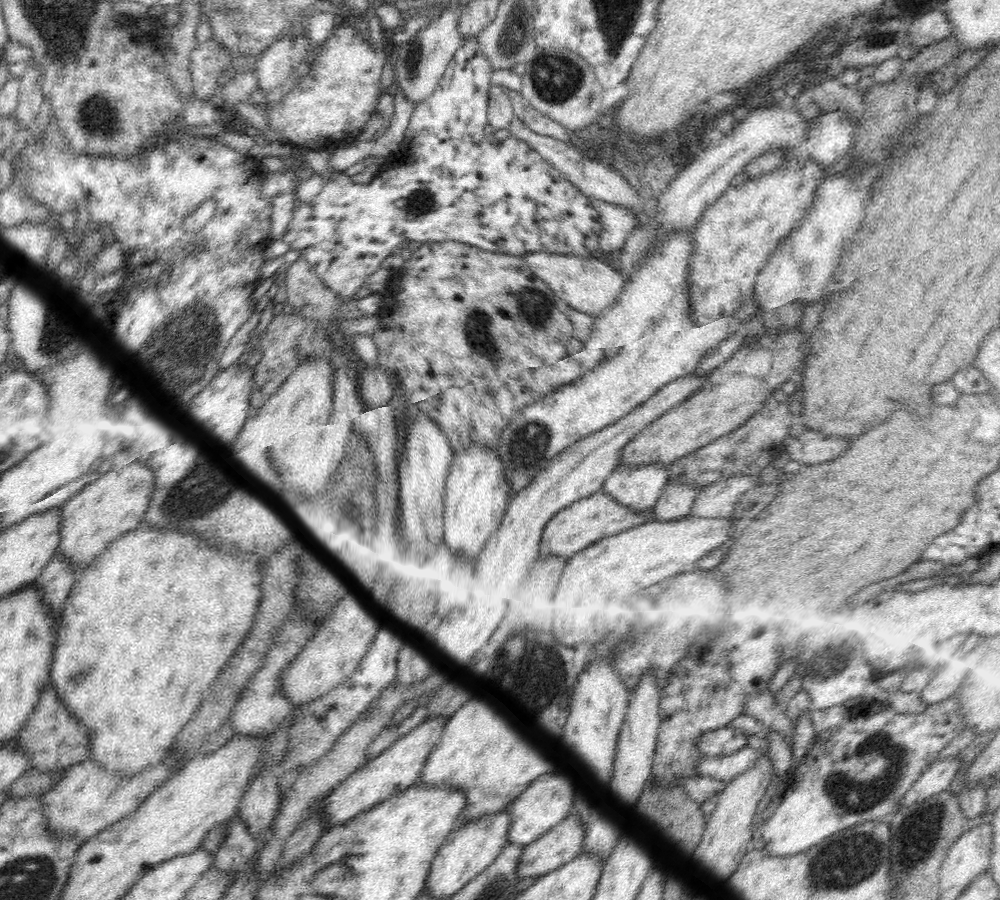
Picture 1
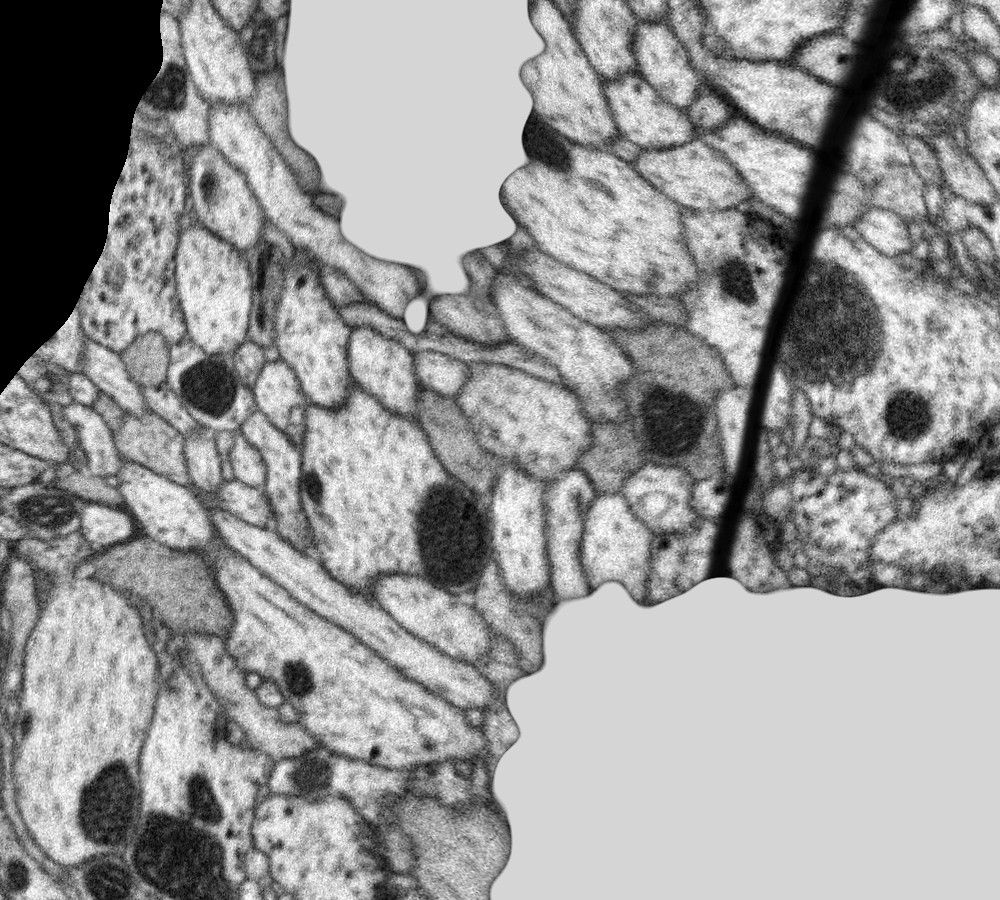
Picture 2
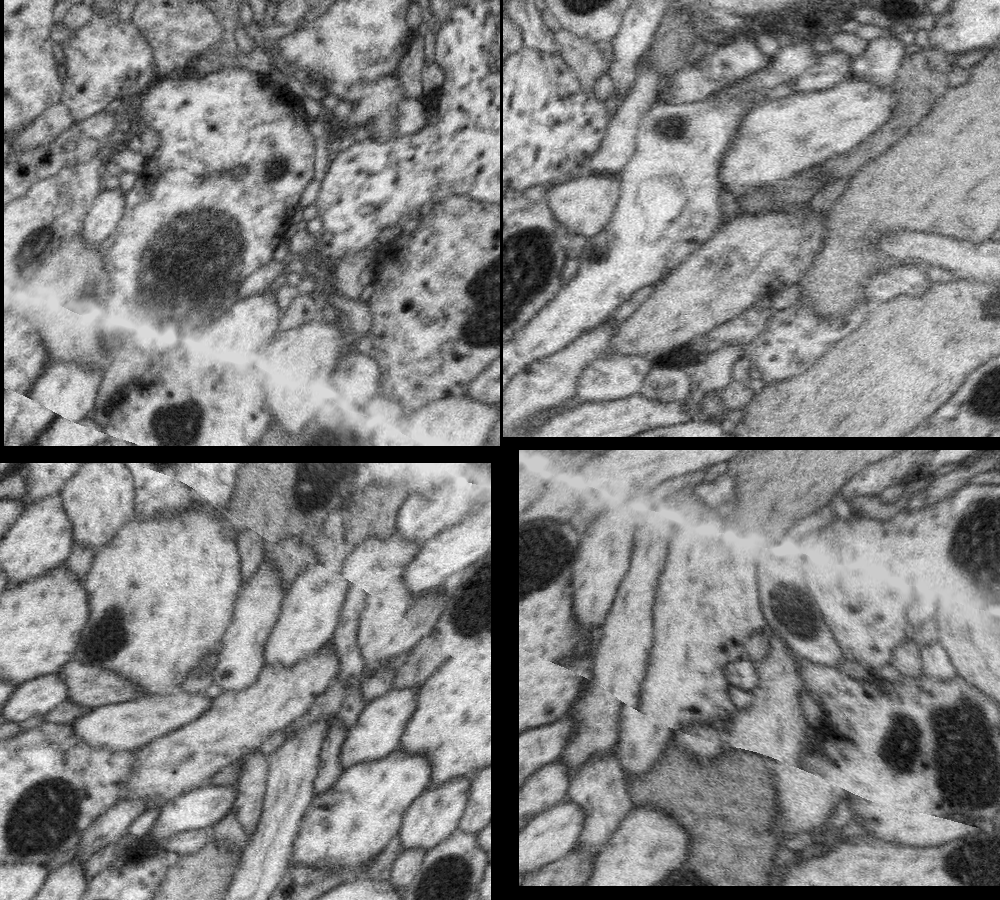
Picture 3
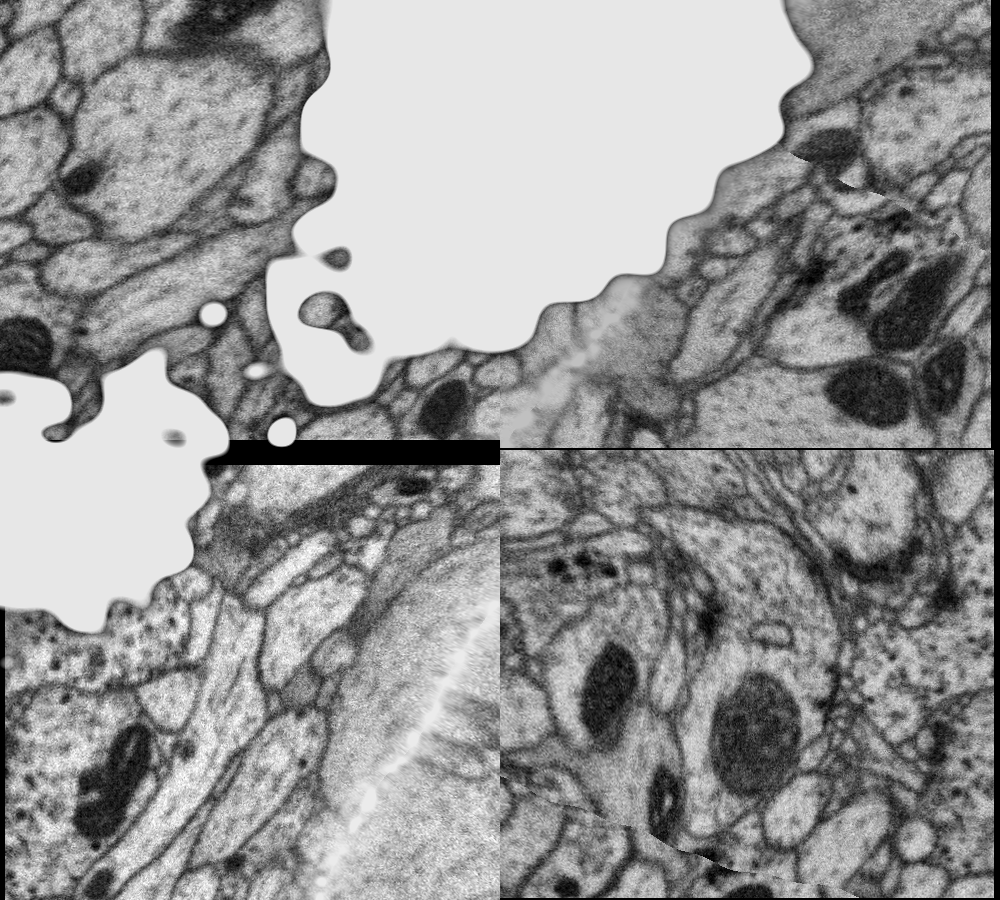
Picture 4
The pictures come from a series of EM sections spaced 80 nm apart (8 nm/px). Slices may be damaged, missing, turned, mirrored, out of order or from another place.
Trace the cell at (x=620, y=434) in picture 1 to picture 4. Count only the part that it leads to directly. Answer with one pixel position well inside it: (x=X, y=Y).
(x=148, y=894)

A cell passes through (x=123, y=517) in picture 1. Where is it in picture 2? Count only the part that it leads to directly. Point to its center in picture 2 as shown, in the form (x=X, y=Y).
(x=696, y=178)

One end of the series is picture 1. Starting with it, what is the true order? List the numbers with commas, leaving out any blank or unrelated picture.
1, 4, 3, 2

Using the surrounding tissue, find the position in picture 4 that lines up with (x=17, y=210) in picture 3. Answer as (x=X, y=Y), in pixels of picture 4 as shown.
(x=578, y=627)

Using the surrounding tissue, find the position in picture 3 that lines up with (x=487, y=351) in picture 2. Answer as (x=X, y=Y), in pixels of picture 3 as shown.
(x=352, y=645)

